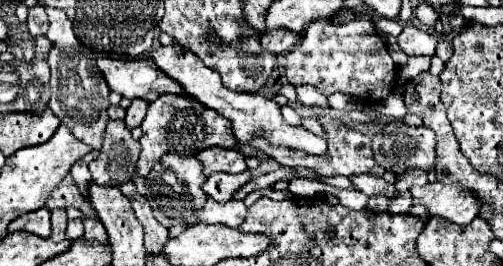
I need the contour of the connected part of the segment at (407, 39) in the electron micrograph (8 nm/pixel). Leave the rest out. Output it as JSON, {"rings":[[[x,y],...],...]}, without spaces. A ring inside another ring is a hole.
{"rings":[[[406,25],[404,31],[398,35],[398,45],[408,57],[418,57],[418,55],[434,55],[438,35],[436,33],[426,33],[418,27]]]}

